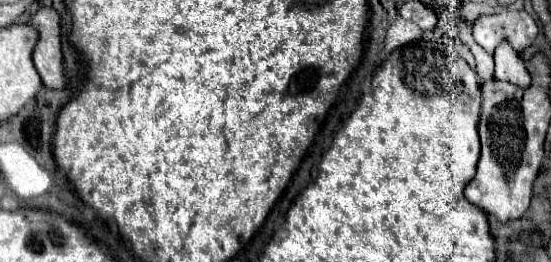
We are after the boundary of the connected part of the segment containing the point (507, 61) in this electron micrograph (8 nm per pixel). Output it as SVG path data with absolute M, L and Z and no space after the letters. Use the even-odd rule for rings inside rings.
M501 44L495 54L495 80L511 82L519 88L527 88L531 84L531 76L523 62L517 62L513 50L507 44Z

